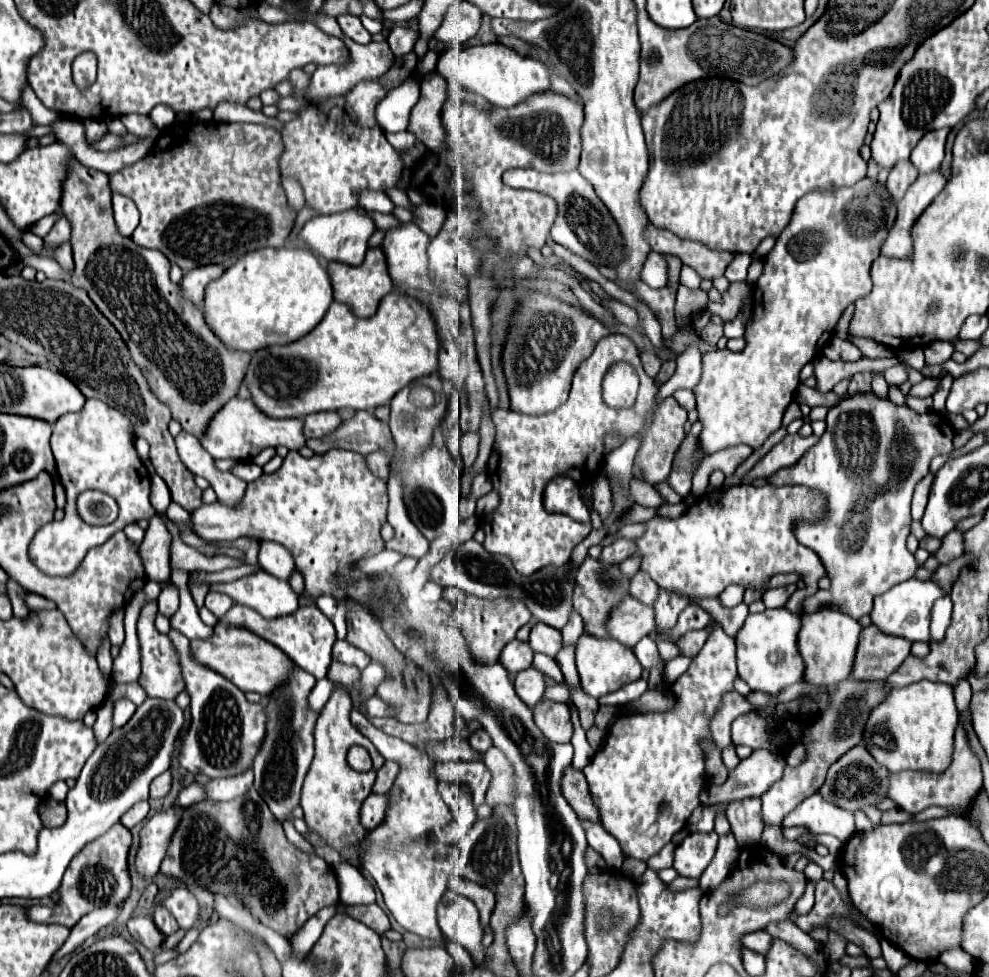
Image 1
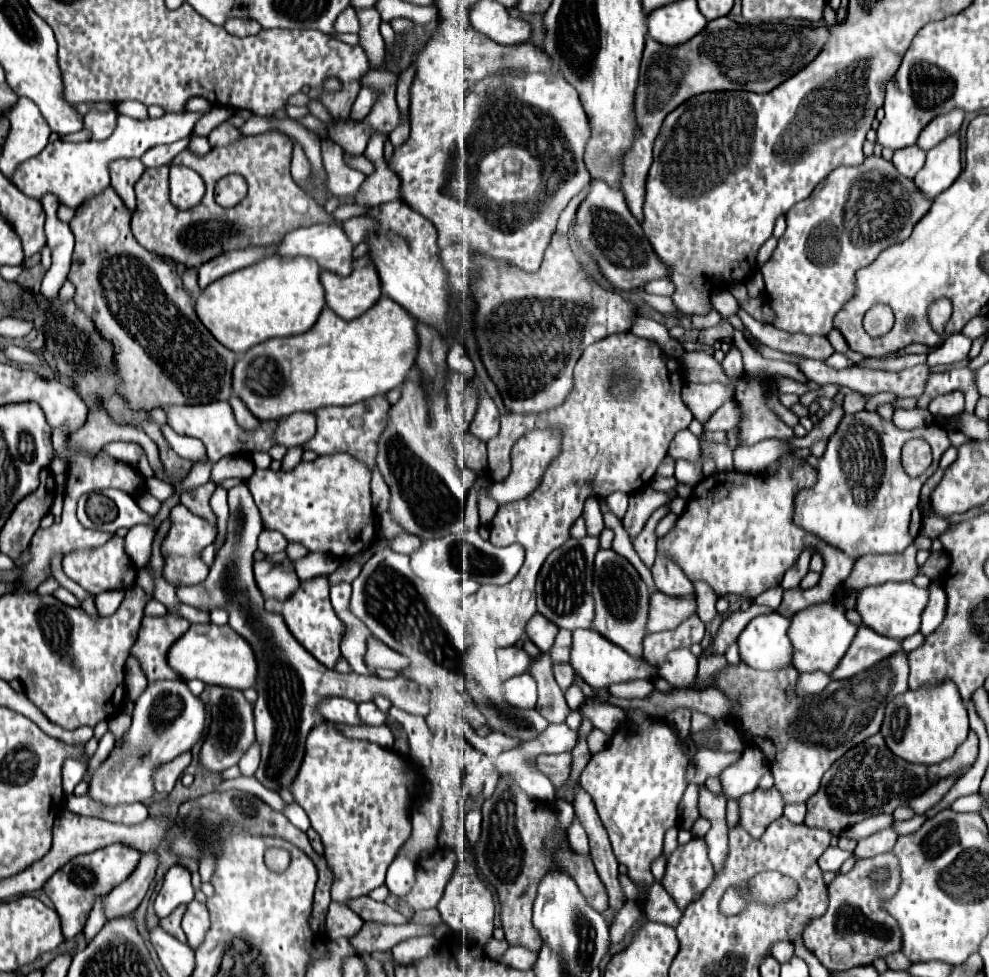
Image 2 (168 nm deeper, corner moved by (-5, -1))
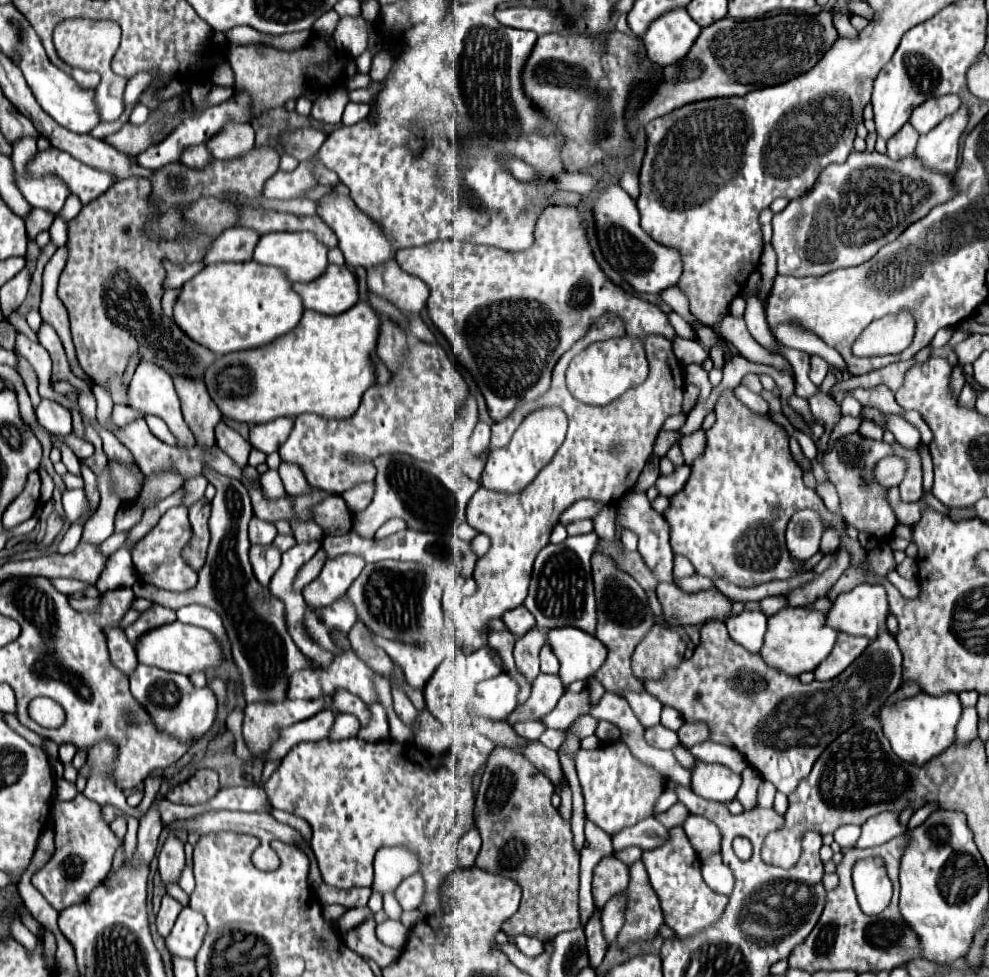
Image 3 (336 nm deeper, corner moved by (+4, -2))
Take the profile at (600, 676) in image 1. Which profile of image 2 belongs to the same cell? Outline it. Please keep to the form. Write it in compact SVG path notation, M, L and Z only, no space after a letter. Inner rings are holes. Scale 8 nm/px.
M574 629L572 631L572 651L570 651L570 665L576 671L576 675L588 683L594 689L608 687L612 683L622 683L622 681L632 681L632 679L654 679L656 669L644 661L644 659L634 659L630 657L624 649L602 637L594 629Z

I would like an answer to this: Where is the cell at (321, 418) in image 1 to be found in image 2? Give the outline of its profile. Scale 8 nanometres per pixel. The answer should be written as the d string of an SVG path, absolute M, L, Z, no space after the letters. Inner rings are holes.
M292 413L290 417L278 421L278 427L274 431L274 443L286 447L304 445L310 437L314 437L314 429L316 429L314 413Z

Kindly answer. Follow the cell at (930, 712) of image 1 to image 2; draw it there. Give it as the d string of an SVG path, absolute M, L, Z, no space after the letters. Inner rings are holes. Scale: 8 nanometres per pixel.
M944 681L938 687L922 687L918 691L906 691L894 697L886 705L886 717L882 723L882 735L890 751L910 763L934 765L950 759L954 749L966 739L968 713L958 693L958 687L952 681Z

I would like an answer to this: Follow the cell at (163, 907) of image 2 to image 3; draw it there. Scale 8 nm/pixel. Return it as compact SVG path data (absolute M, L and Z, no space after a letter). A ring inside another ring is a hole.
M171 836L159 852L159 874L161 874L163 886L179 884L183 868L185 868L183 844L175 836Z

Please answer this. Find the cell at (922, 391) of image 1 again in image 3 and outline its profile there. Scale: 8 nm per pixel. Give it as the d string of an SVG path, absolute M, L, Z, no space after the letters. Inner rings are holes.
M843 416L843 418L839 420L839 424L837 424L837 426L833 428L833 432L831 432L831 442L835 442L835 440L841 438L841 436L847 436L847 434L857 432L859 426L861 426L861 416Z

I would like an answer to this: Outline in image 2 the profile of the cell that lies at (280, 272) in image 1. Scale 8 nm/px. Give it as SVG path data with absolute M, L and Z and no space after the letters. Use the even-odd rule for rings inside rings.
M266 257L262 263L234 271L210 283L196 299L196 315L218 343L244 353L246 349L272 339L306 333L324 307L320 269L308 257Z

